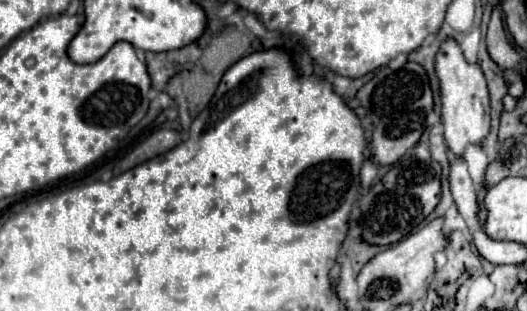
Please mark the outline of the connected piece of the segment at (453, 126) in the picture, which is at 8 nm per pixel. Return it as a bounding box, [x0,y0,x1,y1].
[436,38,490,156]

